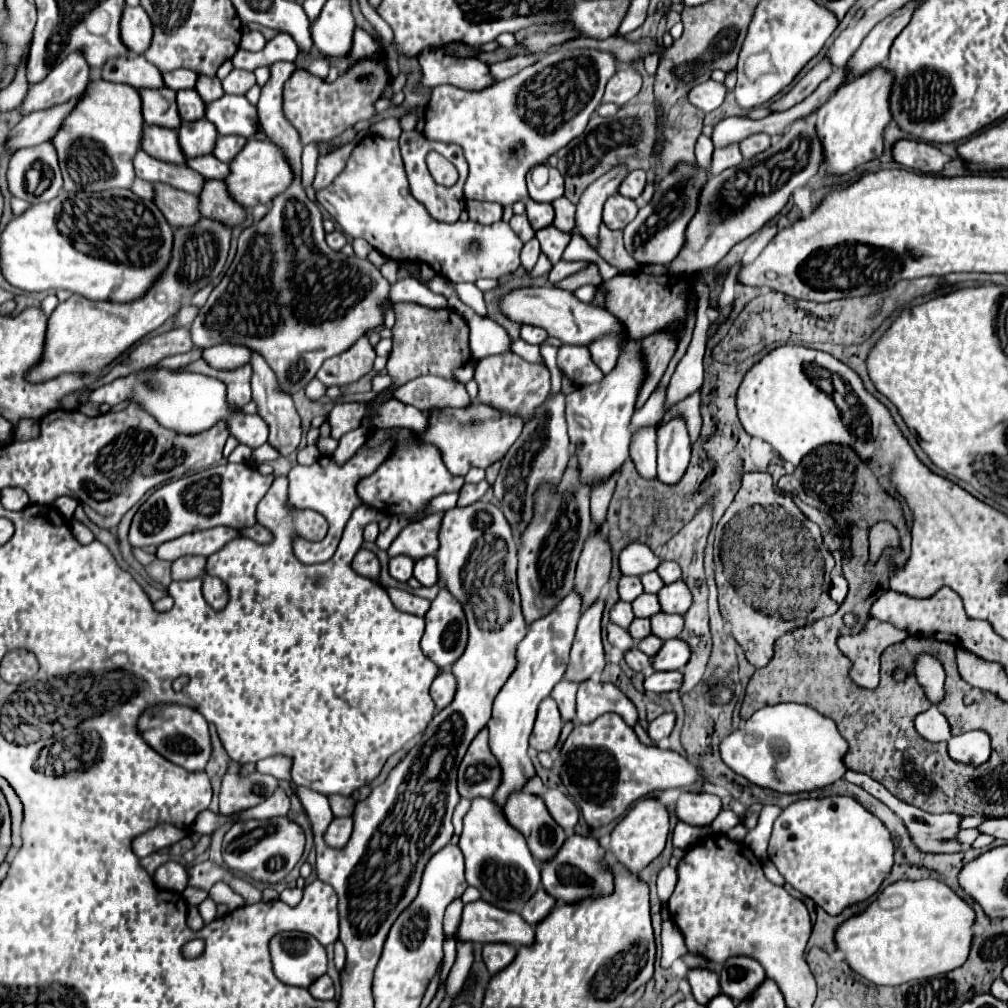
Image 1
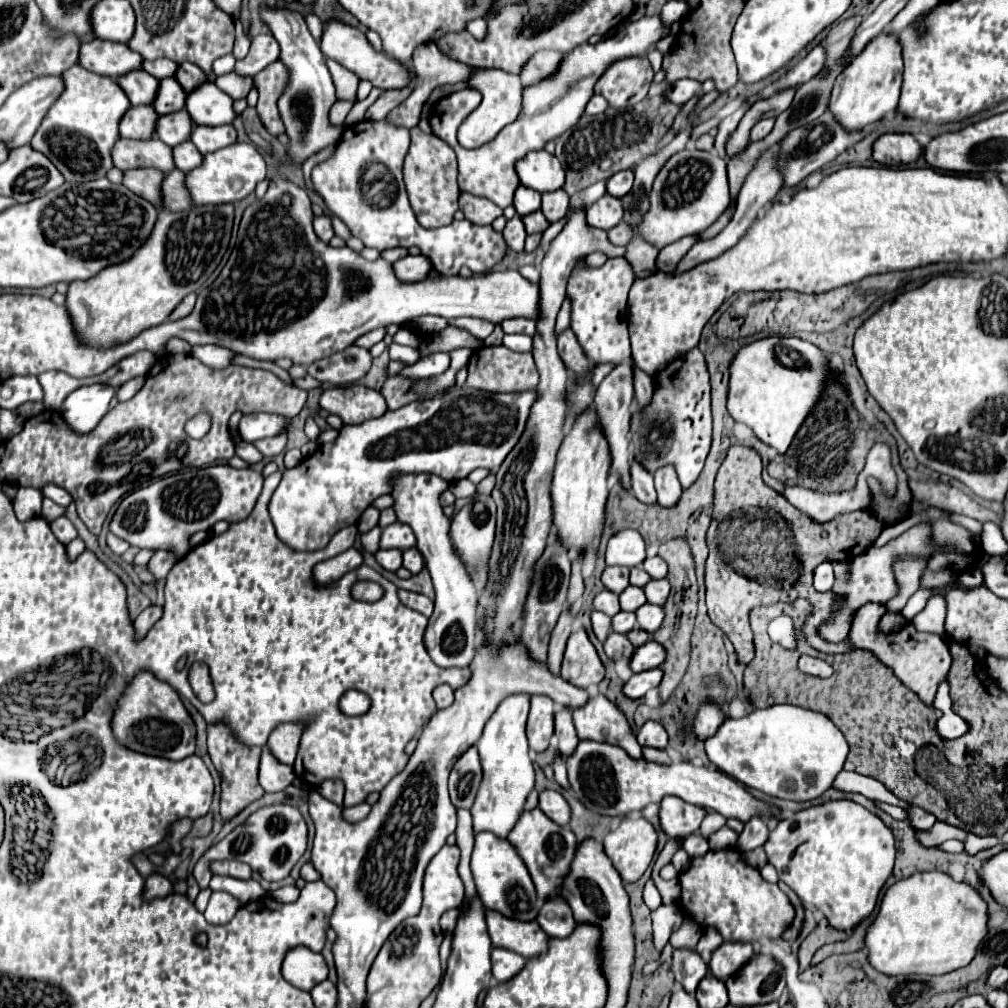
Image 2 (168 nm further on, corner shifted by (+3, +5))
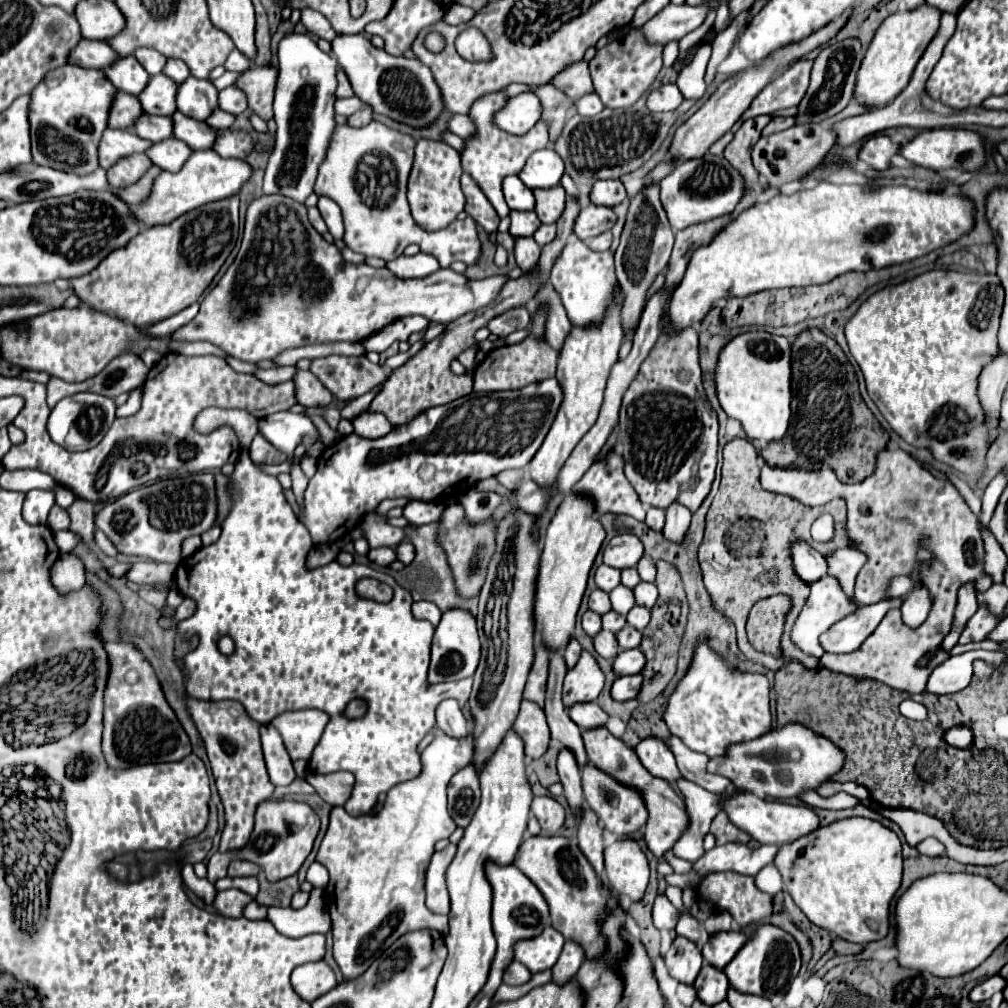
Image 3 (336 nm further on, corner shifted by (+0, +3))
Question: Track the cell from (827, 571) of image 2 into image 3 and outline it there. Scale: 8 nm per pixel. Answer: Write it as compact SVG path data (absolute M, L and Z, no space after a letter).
M793 544L793 562L799 576L807 582L821 580L827 574L825 556L813 548L807 548L807 544Z

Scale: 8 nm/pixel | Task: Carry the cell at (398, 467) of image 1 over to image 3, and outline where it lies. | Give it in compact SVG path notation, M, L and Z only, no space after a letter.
M465 608L445 610L441 616L441 622L435 628L435 636L433 636L429 682L437 684L437 682L451 682L451 680L473 676L479 664L479 656L481 656L481 646L479 646L475 616Z

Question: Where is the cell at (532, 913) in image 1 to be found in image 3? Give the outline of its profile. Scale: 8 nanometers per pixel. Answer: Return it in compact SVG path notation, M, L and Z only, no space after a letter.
M567 940L557 964L551 968L553 980L557 984L565 984L567 980L571 980L577 974L577 968L581 966L581 956L583 956L581 944L575 940Z

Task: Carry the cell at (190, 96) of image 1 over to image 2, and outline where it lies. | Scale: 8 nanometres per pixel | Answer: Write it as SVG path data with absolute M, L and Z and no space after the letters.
M164 78L158 86L158 98L154 98L154 110L164 116L182 110L186 104L186 92L178 86L176 78Z

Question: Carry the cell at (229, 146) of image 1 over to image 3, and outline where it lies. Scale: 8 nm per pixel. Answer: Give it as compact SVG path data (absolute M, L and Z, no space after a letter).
M181 112L173 114L173 136L189 144L191 150L207 150L217 142L219 130L211 128L207 122L189 120L189 116L181 116Z

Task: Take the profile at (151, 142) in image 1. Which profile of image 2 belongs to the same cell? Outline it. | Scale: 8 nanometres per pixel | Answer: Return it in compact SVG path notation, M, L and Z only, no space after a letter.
M132 106L120 122L120 136L122 138L142 138L148 140L154 136L158 114L152 106Z

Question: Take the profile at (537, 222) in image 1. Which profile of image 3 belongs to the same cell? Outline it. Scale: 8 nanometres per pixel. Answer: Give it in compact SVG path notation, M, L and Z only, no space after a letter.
M517 176L505 178L503 194L505 194L505 200L507 200L511 210L525 210L525 212L529 212L529 210L535 208L533 190L529 190Z

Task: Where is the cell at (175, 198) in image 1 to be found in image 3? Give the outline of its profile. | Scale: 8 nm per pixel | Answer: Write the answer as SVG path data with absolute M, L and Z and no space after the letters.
M137 154L137 156L129 156L125 160L119 160L113 168L107 170L109 184L113 188L127 188L127 186L135 184L151 166L153 166L153 162L145 154Z

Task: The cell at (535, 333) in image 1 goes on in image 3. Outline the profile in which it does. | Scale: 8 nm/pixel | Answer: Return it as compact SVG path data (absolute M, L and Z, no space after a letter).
M515 308L513 312L505 312L487 324L491 334L497 334L501 338L515 330L525 330L527 326L529 326L529 310L527 308Z

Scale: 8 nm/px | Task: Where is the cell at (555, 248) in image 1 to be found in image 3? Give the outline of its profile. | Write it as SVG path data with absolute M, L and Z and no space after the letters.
M511 212L511 228L513 236L533 236L535 230L541 226L535 212Z

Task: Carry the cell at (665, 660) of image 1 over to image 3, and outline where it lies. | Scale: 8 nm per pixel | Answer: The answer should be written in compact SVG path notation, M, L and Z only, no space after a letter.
M621 650L619 656L613 662L613 670L617 676L627 676L627 674L639 674L645 668L645 654L637 650Z

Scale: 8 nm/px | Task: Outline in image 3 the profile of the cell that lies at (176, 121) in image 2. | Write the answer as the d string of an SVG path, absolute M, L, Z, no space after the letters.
M143 114L135 128L137 136L145 138L145 140L151 140L151 142L161 142L161 140L167 140L173 136L173 120L171 118L165 118L165 116L149 116L149 114Z

